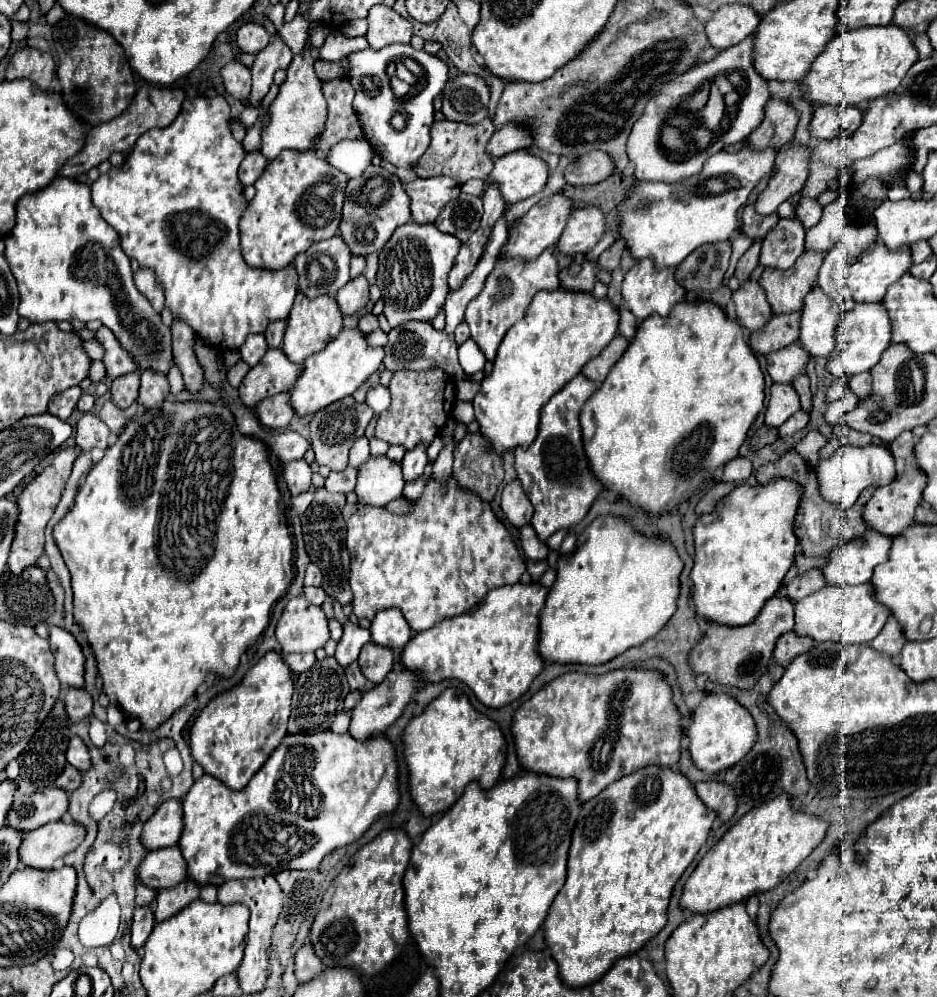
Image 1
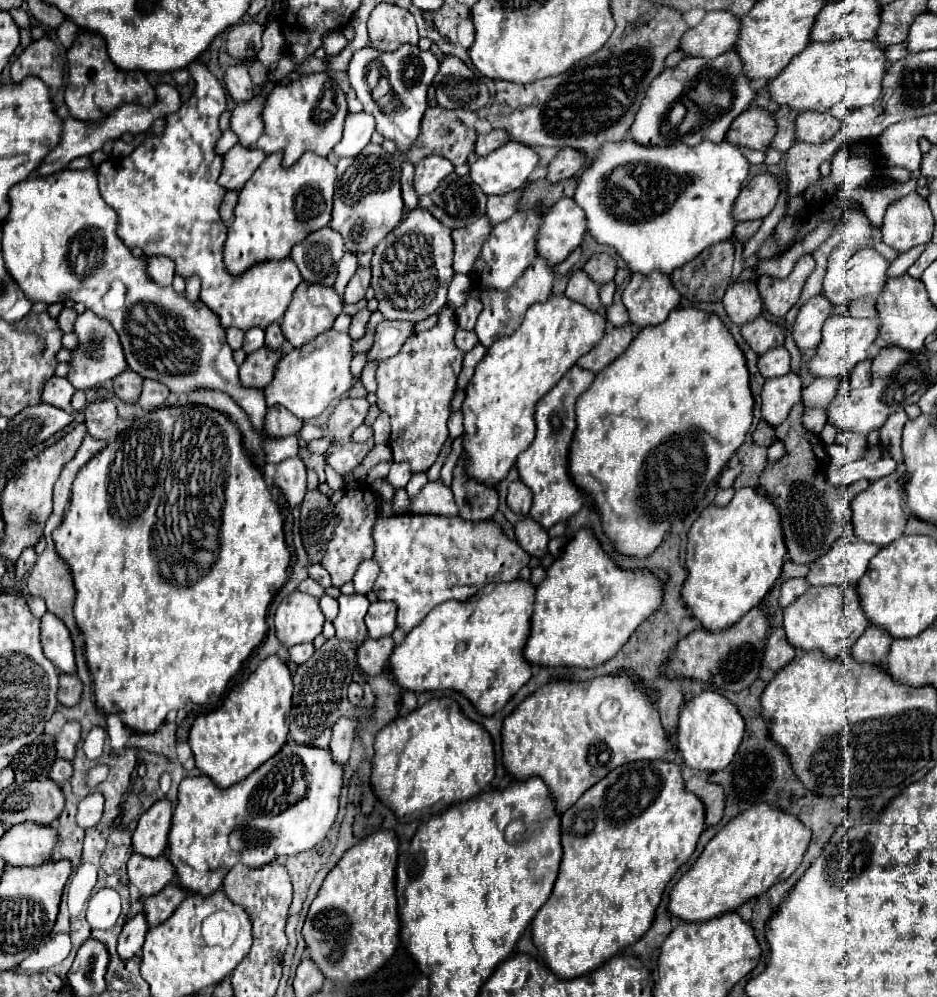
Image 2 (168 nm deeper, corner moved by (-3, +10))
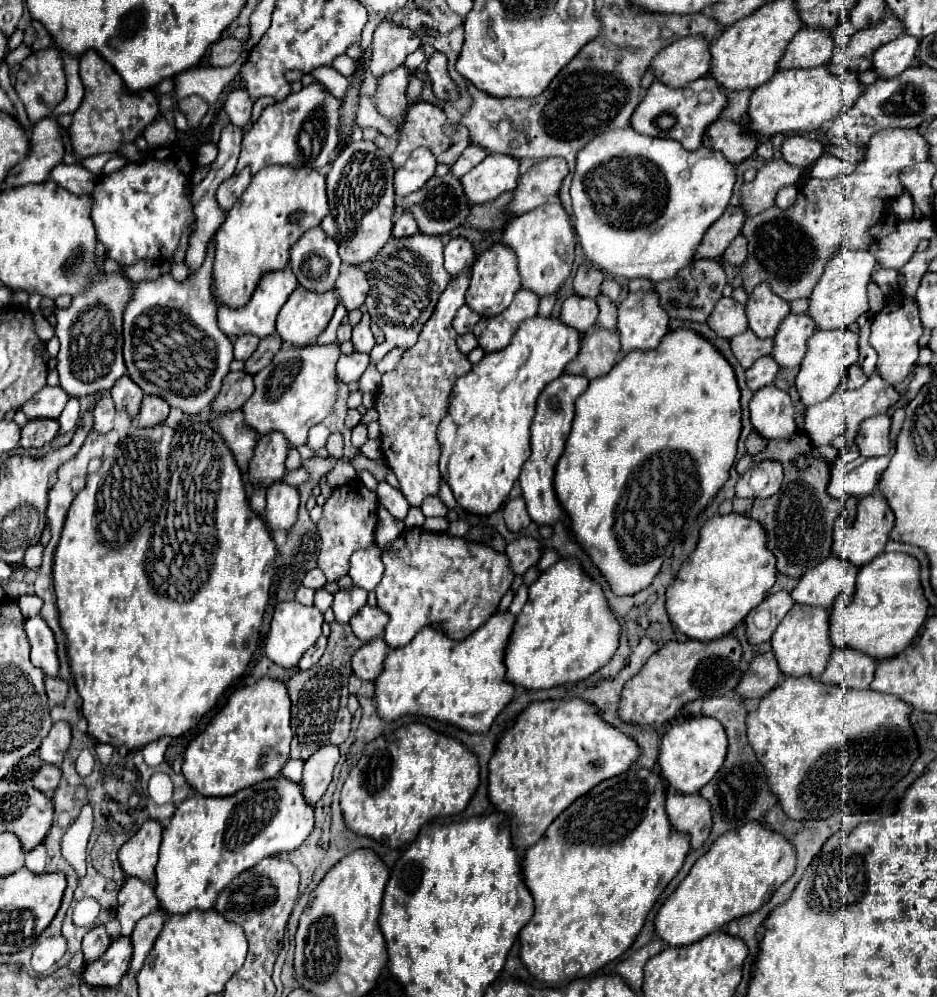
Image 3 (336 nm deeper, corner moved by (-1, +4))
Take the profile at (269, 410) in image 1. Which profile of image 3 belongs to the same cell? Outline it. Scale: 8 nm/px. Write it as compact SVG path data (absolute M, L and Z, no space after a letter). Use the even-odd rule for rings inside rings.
M280 432L264 436L260 444L256 444L256 452L248 468L248 484L260 484L262 488L270 488L272 484L280 482L286 474L284 460L288 456L288 450L290 446Z

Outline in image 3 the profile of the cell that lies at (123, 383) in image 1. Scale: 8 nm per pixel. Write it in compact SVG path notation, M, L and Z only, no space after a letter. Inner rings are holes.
M124 374L120 380L116 380L110 394L112 394L112 400L114 400L116 408L124 410L130 416L130 420L134 420L138 416L144 392L140 392L140 388L136 384L132 384L128 374Z

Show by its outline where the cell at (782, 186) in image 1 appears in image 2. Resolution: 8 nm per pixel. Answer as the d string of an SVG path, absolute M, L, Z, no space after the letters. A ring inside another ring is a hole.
M766 172L766 174L754 176L748 182L748 186L740 192L734 204L736 222L766 218L772 212L780 192L782 192L782 184L776 174Z

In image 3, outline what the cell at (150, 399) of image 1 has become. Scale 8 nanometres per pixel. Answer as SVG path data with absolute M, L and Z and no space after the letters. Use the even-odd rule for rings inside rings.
M144 396L142 408L138 414L138 424L140 428L152 428L156 424L164 424L168 412L170 412L170 406L166 400L160 400L160 396Z

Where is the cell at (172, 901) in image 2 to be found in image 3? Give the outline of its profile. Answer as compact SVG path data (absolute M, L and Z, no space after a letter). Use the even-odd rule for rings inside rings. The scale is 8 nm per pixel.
M156 910L156 912L148 914L146 918L142 918L142 920L136 924L136 928L134 928L132 936L130 936L130 940L132 940L132 960L130 960L128 972L134 972L134 974L140 972L140 968L142 968L148 952L150 952L152 946L154 946L156 936L158 936L160 930L162 930L164 920L166 920L166 912Z

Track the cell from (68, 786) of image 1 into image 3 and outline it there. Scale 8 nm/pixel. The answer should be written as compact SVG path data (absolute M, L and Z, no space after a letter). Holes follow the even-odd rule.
M42 764L38 768L38 772L34 774L32 782L34 782L36 790L52 796L52 792L56 790L56 786L60 782L60 776L62 776L62 772L60 772L58 766L54 766L54 764Z

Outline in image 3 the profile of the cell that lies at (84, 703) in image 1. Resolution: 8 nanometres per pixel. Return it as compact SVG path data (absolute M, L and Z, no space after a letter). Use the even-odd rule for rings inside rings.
M46 676L44 684L46 684L46 694L48 694L50 702L60 704L60 702L66 700L66 696L68 696L68 684L64 680L60 680L60 678L48 678Z

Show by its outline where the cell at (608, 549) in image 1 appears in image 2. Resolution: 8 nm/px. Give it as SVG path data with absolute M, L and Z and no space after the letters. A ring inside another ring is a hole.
M580 528L564 546L564 550L560 552L560 556L554 560L554 564L546 570L546 578L544 582L536 588L536 604L534 604L534 616L532 616L532 628L530 628L530 638L526 642L524 648L524 656L530 658L532 664L542 664L542 666L580 666L580 668L594 668L606 660L610 660L622 646L624 642L628 642L630 634L650 616L654 614L654 610L658 610L658 602L662 602L662 582L658 582L658 578L654 578L654 574L646 574L646 568L638 568L638 570L626 570L620 568L604 550L602 544L598 542L598 538L592 534L590 528Z

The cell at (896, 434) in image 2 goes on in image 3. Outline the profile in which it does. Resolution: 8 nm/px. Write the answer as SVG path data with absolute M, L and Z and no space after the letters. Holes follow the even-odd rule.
M878 414L864 420L856 434L856 446L866 458L890 454L890 416Z

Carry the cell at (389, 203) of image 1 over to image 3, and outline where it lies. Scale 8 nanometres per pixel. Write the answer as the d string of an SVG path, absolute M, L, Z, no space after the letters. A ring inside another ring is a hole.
M368 140L348 144L346 150L342 150L338 158L330 164L330 174L326 176L326 194L330 212L328 216L324 216L320 226L328 236L332 236L338 242L338 252L344 264L362 264L366 260L372 260L372 256L376 256L376 252L392 236L392 218L394 218L392 178L394 178L394 166L390 156L386 156L384 150L380 150L374 142Z

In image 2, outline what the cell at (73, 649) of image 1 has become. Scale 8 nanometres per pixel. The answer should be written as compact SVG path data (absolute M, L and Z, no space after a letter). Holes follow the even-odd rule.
M50 612L42 616L42 648L46 658L58 668L58 672L76 674L74 644L70 632L64 622Z

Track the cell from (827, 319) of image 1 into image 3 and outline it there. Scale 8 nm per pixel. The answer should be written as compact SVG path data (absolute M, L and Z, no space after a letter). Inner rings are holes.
M788 314L774 336L772 358L780 368L794 368L806 354L806 342L814 334L816 324L808 314Z

